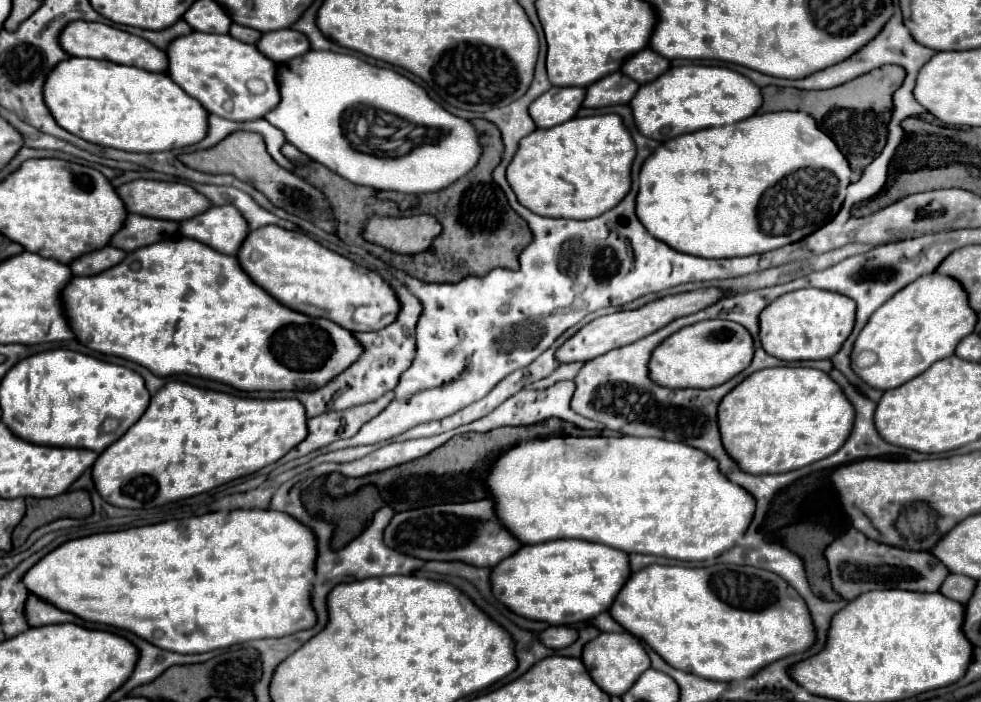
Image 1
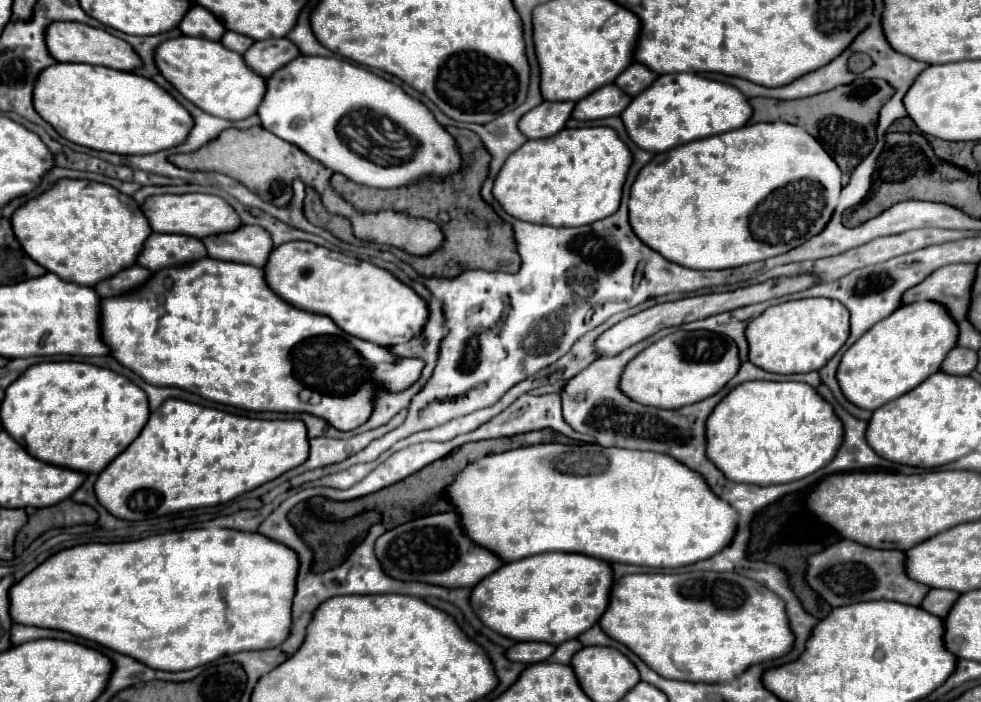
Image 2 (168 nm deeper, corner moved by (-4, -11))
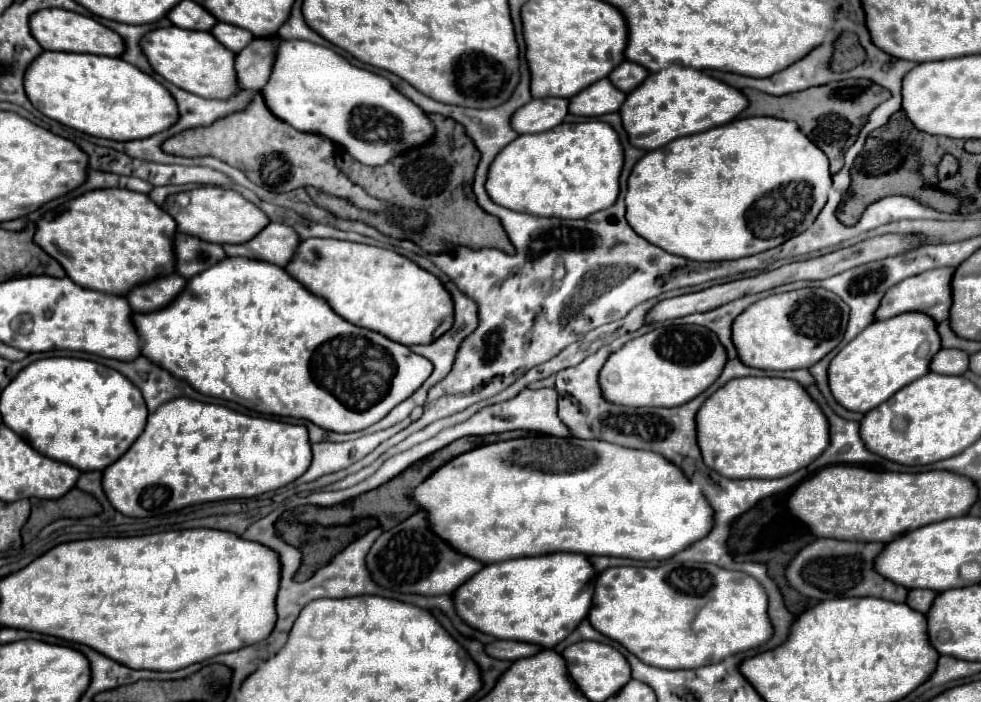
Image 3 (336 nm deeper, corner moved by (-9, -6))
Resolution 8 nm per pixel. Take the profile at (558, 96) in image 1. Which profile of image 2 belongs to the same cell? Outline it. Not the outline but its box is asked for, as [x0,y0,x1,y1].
[519,102,573,138]

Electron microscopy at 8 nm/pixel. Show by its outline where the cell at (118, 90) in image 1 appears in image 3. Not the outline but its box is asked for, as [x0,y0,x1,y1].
[24,51,176,139]

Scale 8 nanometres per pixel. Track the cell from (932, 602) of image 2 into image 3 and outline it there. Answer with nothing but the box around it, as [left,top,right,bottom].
[906,589,936,613]

